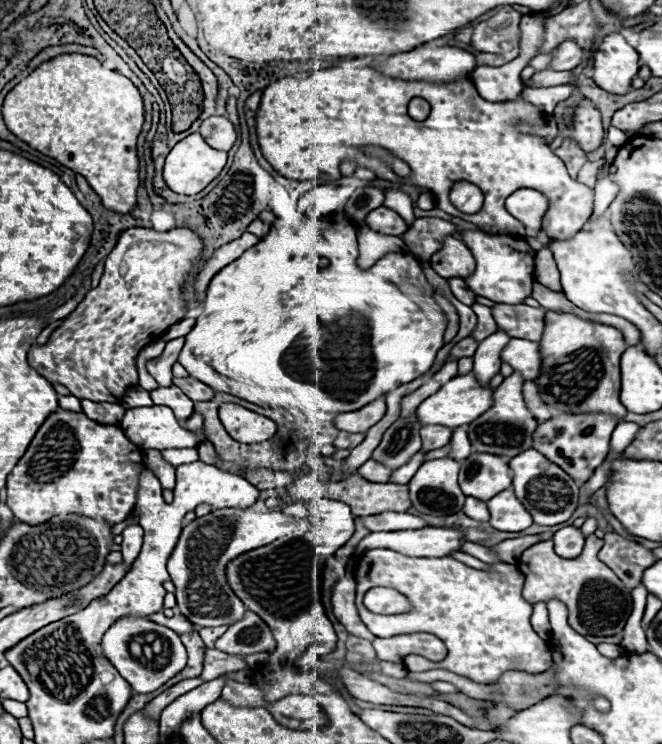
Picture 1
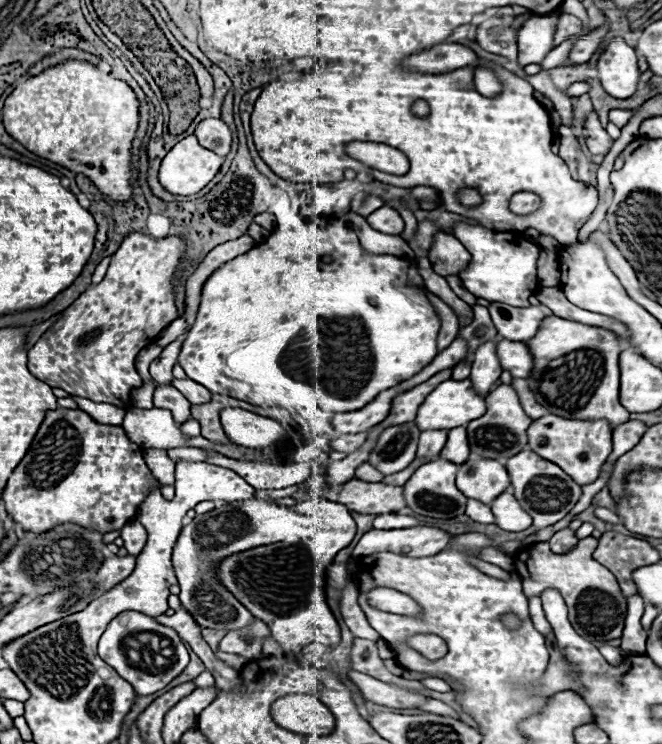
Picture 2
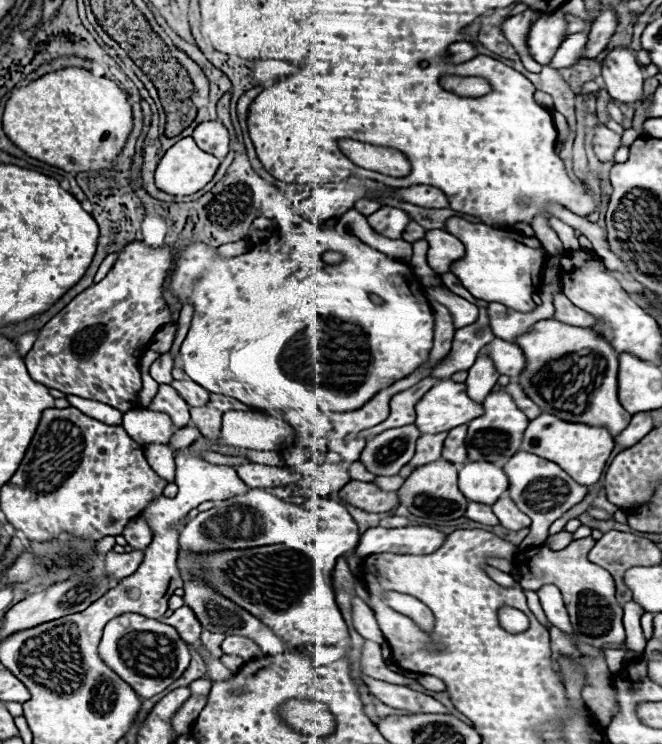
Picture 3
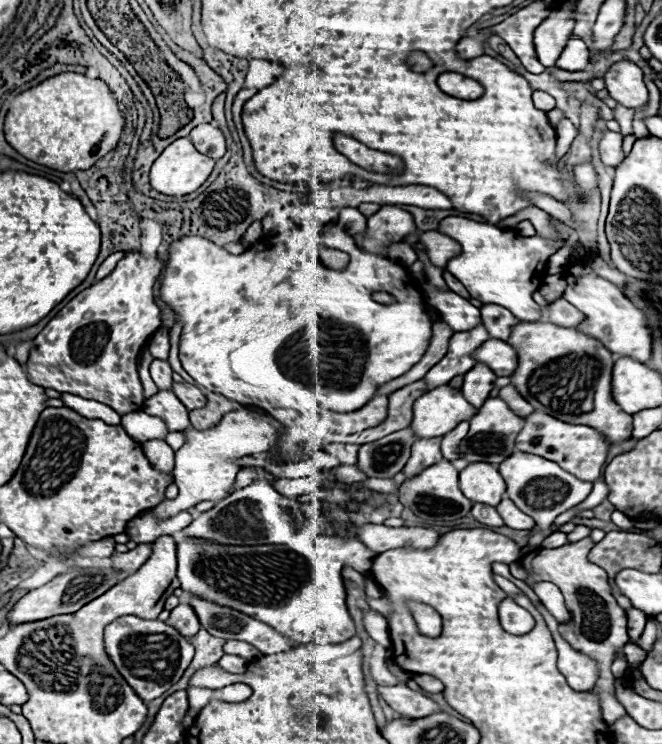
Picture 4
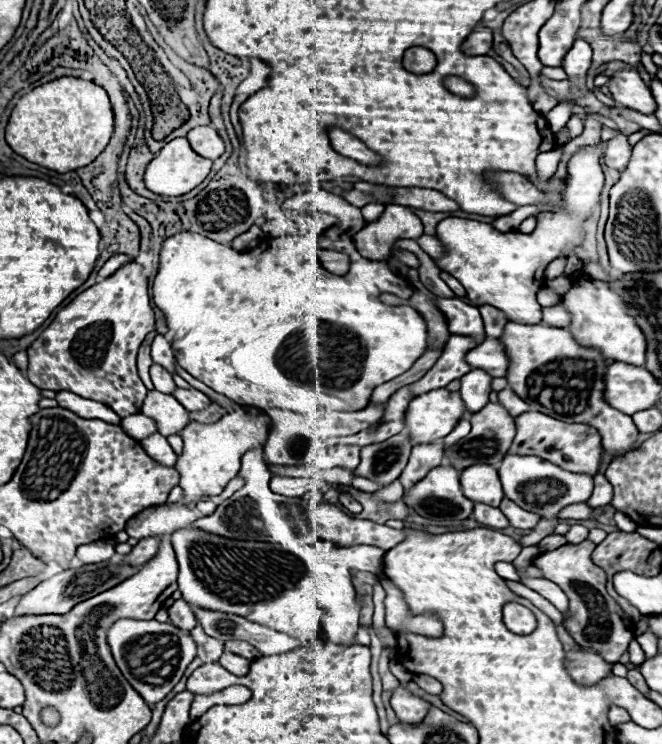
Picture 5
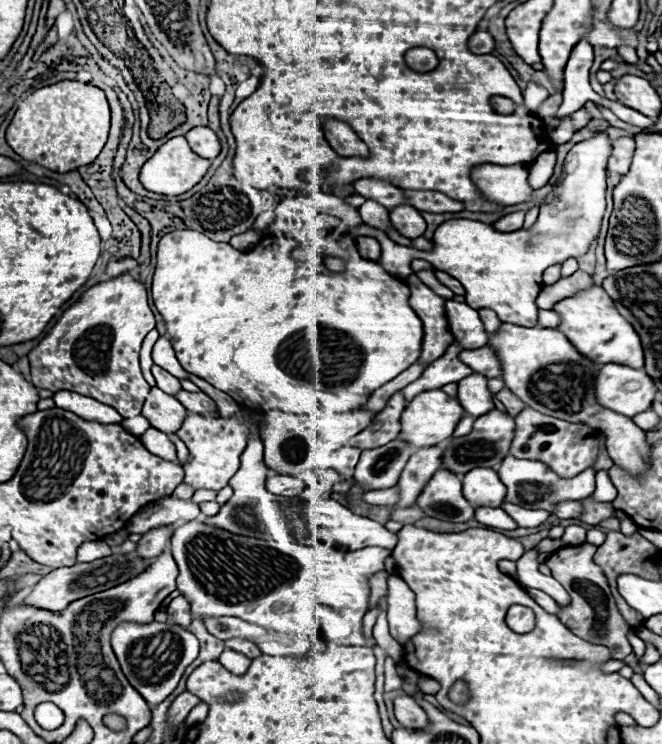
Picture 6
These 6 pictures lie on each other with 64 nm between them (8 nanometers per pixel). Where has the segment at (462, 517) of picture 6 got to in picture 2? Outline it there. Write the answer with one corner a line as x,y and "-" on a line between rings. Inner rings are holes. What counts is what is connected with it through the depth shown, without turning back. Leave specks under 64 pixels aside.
442,458
432,460
428,464
422,464
412,474
412,478
404,484
404,500
406,500
406,506
414,514
430,516
430,518
440,518
440,520
450,520
450,518
462,516
468,498
456,488
456,472
458,472
458,466
454,462
442,460

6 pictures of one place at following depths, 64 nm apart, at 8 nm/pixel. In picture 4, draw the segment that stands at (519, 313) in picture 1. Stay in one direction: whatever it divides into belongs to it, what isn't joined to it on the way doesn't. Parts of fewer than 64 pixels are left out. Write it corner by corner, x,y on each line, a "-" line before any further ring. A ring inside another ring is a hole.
554,274
554,276
546,276
546,278
544,278
544,284
542,284
540,292
544,294
544,298
546,298
548,304
550,304
550,302
554,302
556,298
560,298
560,296
564,294
566,286
568,286
566,280
564,280
560,274
-
484,304
480,310
482,310
484,328
488,330
490,338
506,340
510,336
512,326
518,322
509,310
504,310
504,307
495,304

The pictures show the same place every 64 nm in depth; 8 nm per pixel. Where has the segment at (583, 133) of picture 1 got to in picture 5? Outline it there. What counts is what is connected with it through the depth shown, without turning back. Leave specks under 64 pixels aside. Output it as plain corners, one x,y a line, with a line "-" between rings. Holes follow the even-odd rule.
618,134
616,138
606,142
606,166
622,172
630,160
630,152
632,146
628,144
628,138
624,134

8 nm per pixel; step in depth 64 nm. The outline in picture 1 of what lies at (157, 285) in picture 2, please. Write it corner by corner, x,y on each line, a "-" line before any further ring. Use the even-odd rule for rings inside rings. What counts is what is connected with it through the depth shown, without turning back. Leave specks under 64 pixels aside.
130,228
126,230
116,248
108,254
100,284
88,290
82,302
68,314
68,318
52,332
50,340
40,346
32,346
28,352
28,364
40,372
50,384
62,384
76,398
88,398
92,402
120,404
132,386
138,386
136,356
138,352
156,342
156,338
168,330
174,322
184,318
188,312
186,300
182,298
182,284
188,270
202,252
200,238
188,228
174,228
168,232
154,232
152,228

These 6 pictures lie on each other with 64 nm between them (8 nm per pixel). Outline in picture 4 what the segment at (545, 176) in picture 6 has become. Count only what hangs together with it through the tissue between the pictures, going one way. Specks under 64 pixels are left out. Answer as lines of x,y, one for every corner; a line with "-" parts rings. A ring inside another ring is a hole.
567,118
562,119
558,130
556,130
557,142
556,142
556,160
560,160
570,144
572,144
575,137
578,135
578,128

